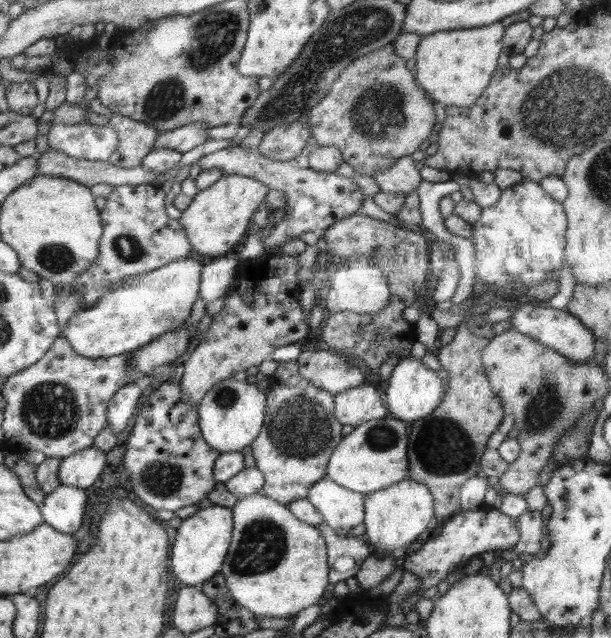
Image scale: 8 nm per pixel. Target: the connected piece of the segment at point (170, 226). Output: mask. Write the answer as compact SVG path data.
M154 183L119 185L106 197L102 211L101 253L72 287L82 309L95 306L98 298L111 293L123 277L141 275L187 257L192 250L190 241L179 220L169 218L165 213L166 198L167 187Z

